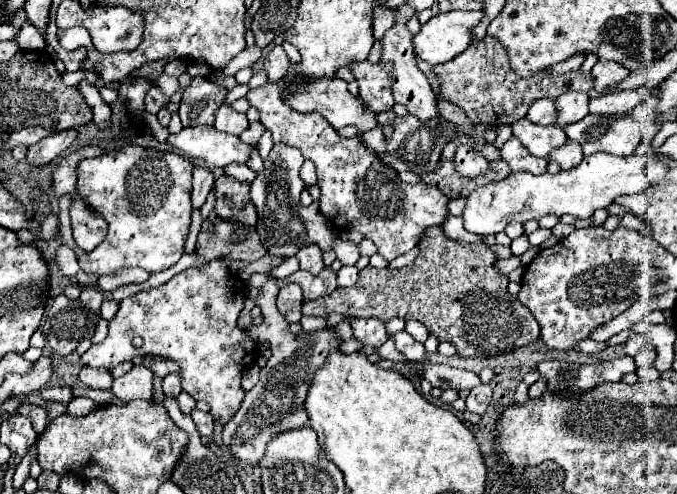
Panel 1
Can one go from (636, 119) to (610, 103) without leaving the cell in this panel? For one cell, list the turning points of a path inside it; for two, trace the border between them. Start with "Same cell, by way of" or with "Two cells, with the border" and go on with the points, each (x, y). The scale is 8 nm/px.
Two cells, with the border (590, 113), (617, 118), (623, 117), (627, 112), (630, 112), (635, 106), (638, 106), (645, 100), (652, 91)

